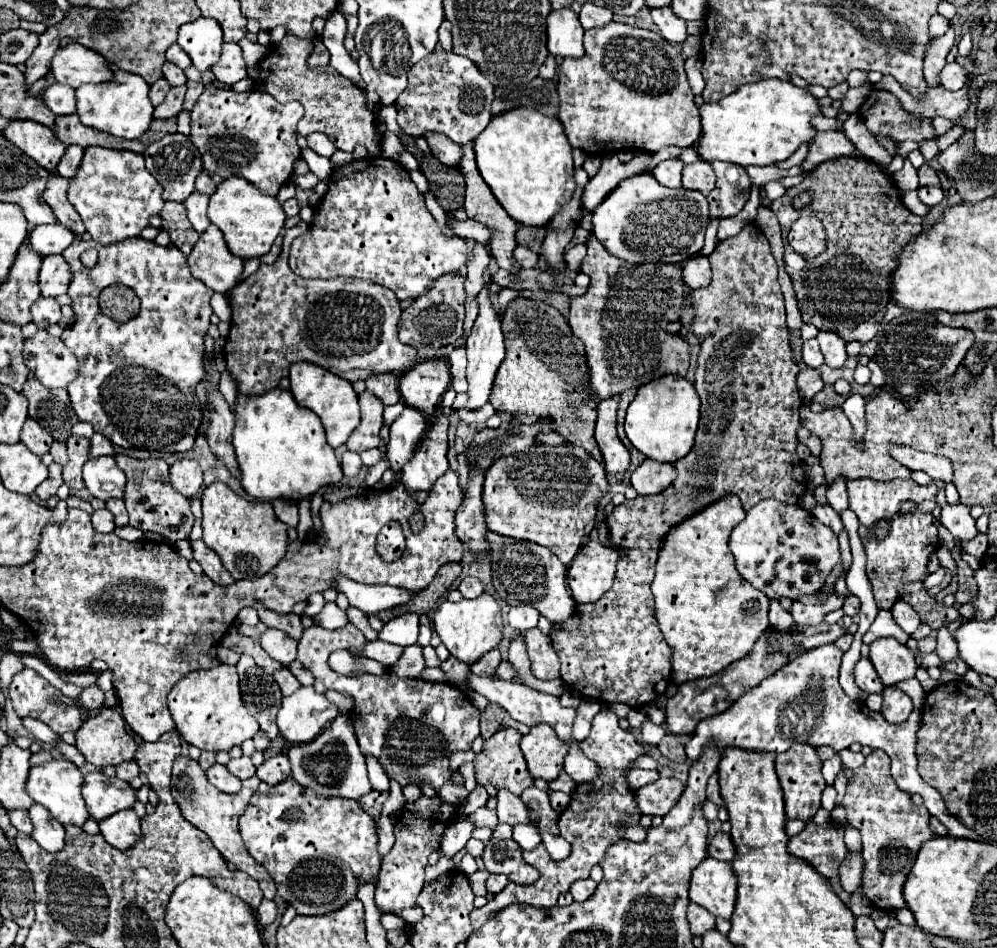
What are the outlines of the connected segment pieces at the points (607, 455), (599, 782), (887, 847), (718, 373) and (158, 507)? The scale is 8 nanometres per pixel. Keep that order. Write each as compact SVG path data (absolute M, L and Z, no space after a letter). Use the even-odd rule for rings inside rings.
M612 396L598 404L598 420L596 420L596 442L604 456L604 468L610 474L622 474L630 466L630 452L620 442L616 434L616 410L620 396Z
M598 712L592 720L592 730L590 730L588 738L578 742L578 746L580 746L580 750L584 752L586 758L590 758L598 764L600 774L594 782L578 786L576 792L572 794L570 806L560 814L558 828L560 828L560 834L572 844L570 856L556 862L556 860L552 860L542 844L536 850L523 850L524 860L536 867L536 870L540 872L540 878L532 886L508 884L486 906L474 908L472 914L470 914L474 930L478 930L484 922L488 922L494 914L498 914L508 904L524 902L524 904L532 904L532 906L538 906L538 908L556 906L558 896L562 892L568 892L568 888L574 880L590 876L590 868L594 864L600 864L600 858L604 858L608 846L612 846L614 842L618 842L622 838L628 838L628 840L634 840L634 842L644 840L646 828L638 826L638 820L640 820L642 814L636 806L634 790L630 790L630 786L626 782L630 762L634 758L638 758L640 754L644 754L644 746L634 738L634 734L630 730L622 730L618 726L618 716L614 712ZM628 808L636 808L636 814L630 814Z
M874 750L866 756L864 766L856 768L844 794L844 806L848 822L862 834L862 856L866 860L862 890L866 898L878 910L898 912L906 908L902 894L904 882L916 862L920 846L934 836L928 826L928 810L914 804L912 796L904 794L904 790L892 782L890 758L884 750Z
M750 222L740 230L740 234L718 242L710 254L710 264L712 282L692 294L692 304L696 308L692 332L702 338L694 382L702 400L702 414L694 448L674 464L678 476L664 492L656 496L636 496L634 500L622 502L612 510L612 514L608 514L608 530L614 542L626 550L624 560L628 564L618 566L614 586L608 590L608 594L604 594L604 598L592 604L578 604L574 616L562 624L552 626L550 638L562 662L562 680L574 694L582 698L592 698L606 704L622 702L632 708L640 708L654 702L668 688L672 674L672 650L660 634L654 616L654 598L634 598L634 592L650 588L660 540L674 524L716 502L724 494L736 494L742 500L744 510L750 510L754 504L766 498L798 504L806 490L804 470L800 458L796 456L796 430L800 426L798 412L802 404L800 392L796 390L798 366L792 360L788 344L784 296L778 286L778 266L770 252L768 238L754 222Z
M114 454L114 460L128 478L124 502L130 514L130 526L140 528L144 532L156 532L168 542L178 542L178 540L188 538L194 524L194 516L190 512L190 500L184 496L178 496L178 492L170 486L168 464L156 458L140 460L126 454Z

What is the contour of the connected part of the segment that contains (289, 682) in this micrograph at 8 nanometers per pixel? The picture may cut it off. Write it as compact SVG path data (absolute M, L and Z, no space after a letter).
M288 668L274 672L274 680L278 682L278 686L282 690L282 696L290 696L290 694L294 694L300 688L300 682L290 674Z

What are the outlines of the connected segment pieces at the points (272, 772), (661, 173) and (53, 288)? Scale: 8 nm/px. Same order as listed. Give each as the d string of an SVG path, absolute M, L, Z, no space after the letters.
M284 754L274 756L274 758L270 758L270 760L264 760L264 762L258 766L256 776L258 776L260 780L268 782L270 786L274 786L274 784L278 784L278 782L282 782L282 780L286 780L286 778L290 776L290 762L288 762L288 758L286 758Z
M674 158L674 160L664 160L660 162L652 176L662 184L662 186L668 186L668 188L682 188L682 182L680 182L680 174L682 174L682 160L680 158Z
M46 256L40 268L40 290L44 298L56 298L66 294L70 284L70 266L62 256Z

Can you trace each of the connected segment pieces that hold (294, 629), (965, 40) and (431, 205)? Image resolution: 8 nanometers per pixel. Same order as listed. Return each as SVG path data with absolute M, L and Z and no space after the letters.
M258 602L252 604L252 608L258 612L260 620L268 626L268 628L278 628L282 632L286 632L288 636L292 636L294 640L298 640L304 632L302 624L300 624L300 616L298 614L272 614L272 610L264 610Z
M981 20L973 21L969 30L966 32L966 34L964 34L964 36L962 36L962 40L960 40L960 42L958 42L958 52L960 52L960 54L962 54L962 56L968 56L968 54L970 54L970 52L972 50L971 35L972 35L972 32L973 32L975 26L978 23L981 23Z
M428 192L428 194L424 194L425 204L428 211L432 214L432 216L436 219L438 225L440 226L442 232L446 236L453 237L455 236L453 231L447 227L446 225L446 212L444 209L438 204L436 197L432 192Z

